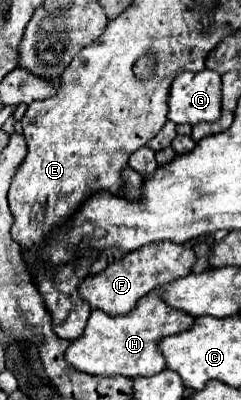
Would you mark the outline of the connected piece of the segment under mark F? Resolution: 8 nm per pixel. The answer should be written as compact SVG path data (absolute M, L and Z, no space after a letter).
M169 241L147 245L147 247L141 247L137 251L127 253L119 263L111 263L105 271L101 271L97 275L87 275L79 283L77 291L91 305L91 309L101 309L109 315L115 315L115 313L125 315L151 289L155 289L159 285L173 283L175 279L189 275L195 261L197 261L197 255L189 247L175 245L175 243L169 243Z

